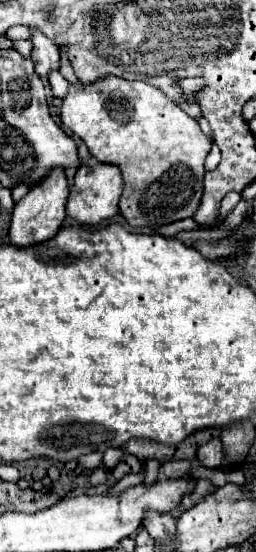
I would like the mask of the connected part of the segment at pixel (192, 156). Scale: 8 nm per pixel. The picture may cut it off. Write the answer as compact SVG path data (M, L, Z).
M115 76L87 84L81 90L69 86L69 94L61 106L61 122L87 144L91 156L115 164L123 172L125 190L121 194L119 210L131 226L157 228L195 216L203 196L203 162L211 150L211 140L201 132L197 120L187 116L161 90L139 80L131 82Z

